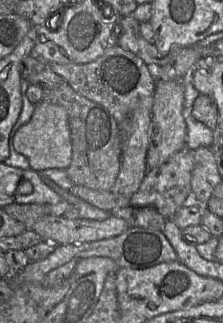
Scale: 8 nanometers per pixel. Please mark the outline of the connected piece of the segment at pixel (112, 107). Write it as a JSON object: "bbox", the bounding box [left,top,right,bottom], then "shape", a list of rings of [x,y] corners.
{"bbox":[48,44,157,212],"shape":[[[119,44],[110,47],[100,57],[88,63],[48,64],[77,93],[105,107],[120,126],[122,161],[114,185],[108,190],[93,190],[74,185],[70,192],[106,212],[130,206],[132,196],[138,191],[148,172],[146,157],[157,81],[153,68]]]}

